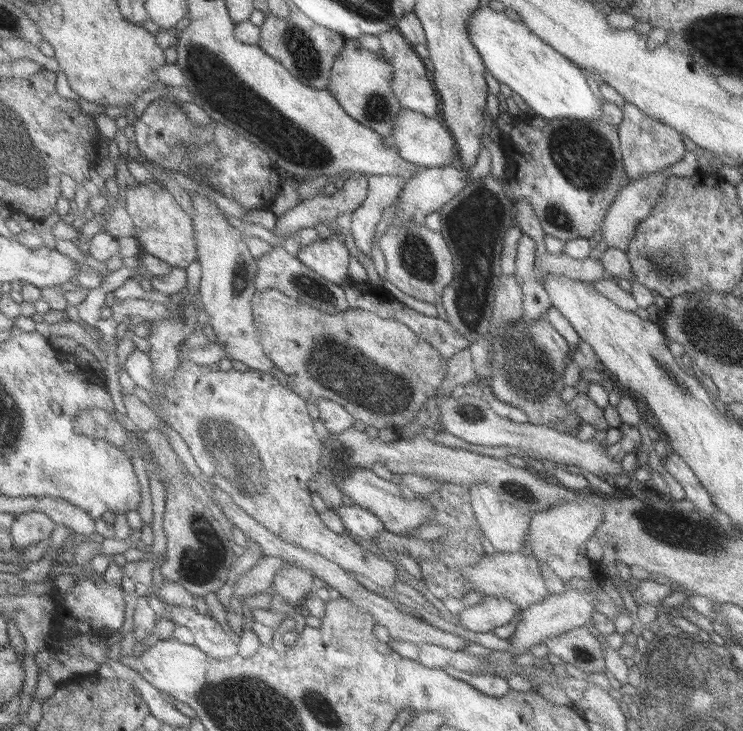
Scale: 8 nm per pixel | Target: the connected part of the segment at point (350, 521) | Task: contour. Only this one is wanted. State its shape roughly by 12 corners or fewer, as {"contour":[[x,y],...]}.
{"contour":[[340,504],[336,514],[352,533],[373,542],[387,531],[369,508]]}

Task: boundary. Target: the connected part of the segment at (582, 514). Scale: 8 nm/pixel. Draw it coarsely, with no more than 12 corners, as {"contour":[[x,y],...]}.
{"contour":[[587,502],[533,513],[532,557],[566,585],[591,582],[585,542],[603,521]]}

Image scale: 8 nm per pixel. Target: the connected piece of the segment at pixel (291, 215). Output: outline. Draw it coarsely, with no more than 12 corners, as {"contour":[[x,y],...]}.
{"contour":[[367,175],[334,195],[304,200],[278,218],[275,247],[299,230],[353,213],[368,198]]}

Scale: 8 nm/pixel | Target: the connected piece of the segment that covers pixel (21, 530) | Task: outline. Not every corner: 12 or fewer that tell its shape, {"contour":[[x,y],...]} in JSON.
{"contour":[[46,514],[15,517],[13,546],[23,552],[47,540],[57,524]]}

